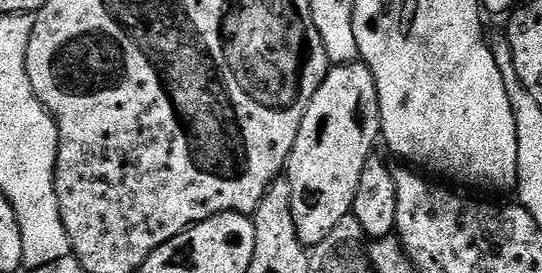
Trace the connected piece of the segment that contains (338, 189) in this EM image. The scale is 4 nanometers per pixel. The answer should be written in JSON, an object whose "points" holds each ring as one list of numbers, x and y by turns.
{"points":[[363,62,329,67,328,77,318,86,314,98,310,98,310,106,306,106,286,169,294,230,298,230,305,249,315,248,351,213,362,166,373,155,372,143,380,139,380,107,374,74]]}

